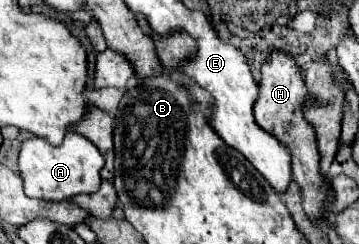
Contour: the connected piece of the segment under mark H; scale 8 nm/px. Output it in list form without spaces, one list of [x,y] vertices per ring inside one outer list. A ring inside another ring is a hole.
[[[273,52],[271,60],[261,66],[261,84],[259,98],[255,102],[255,122],[269,134],[285,144],[291,152],[293,178],[303,190],[303,208],[309,218],[319,216],[325,208],[325,200],[331,196],[327,192],[325,180],[319,176],[319,152],[315,142],[315,132],[309,122],[303,118],[301,104],[307,100],[307,88],[303,82],[301,70],[295,66],[295,60],[285,52]]]

